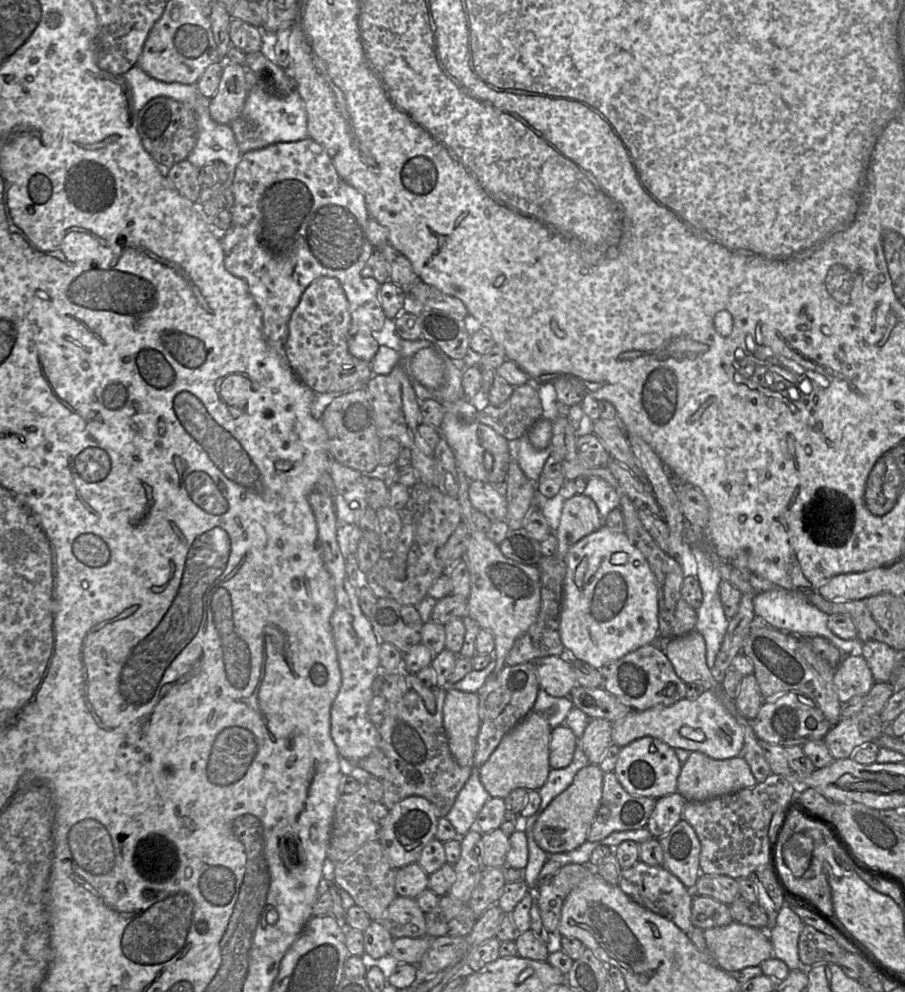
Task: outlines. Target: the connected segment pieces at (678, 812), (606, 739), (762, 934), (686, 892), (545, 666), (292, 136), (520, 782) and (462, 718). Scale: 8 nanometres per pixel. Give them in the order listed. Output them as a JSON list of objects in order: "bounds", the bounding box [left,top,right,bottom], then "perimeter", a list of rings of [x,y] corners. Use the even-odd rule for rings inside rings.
[{"bounds":[646,792,686,839],"perimeter":[[[678,792],[656,800],[646,825],[654,839],[659,839],[669,833],[683,819],[685,804],[686,800]]]},{"bounds":[580,718,613,765],"perimeter":[[[603,718],[590,719],[580,742],[590,764],[599,765],[607,750],[613,744],[612,722]]]},{"bounds":[704,921,773,973],"perimeter":[[[733,921],[727,926],[704,930],[704,937],[713,962],[728,973],[747,967],[760,966],[764,961],[773,957],[773,945],[765,929]]]},{"bounds":[619,861,695,934],"perimeter":[[[638,861],[628,869],[622,869],[619,888],[634,902],[674,922],[685,934],[694,925],[691,921],[691,905],[695,893],[663,866],[650,866]]]},{"bounds":[535,656,577,697],"perimeter":[[[548,656],[535,661],[540,689],[553,697],[569,697],[577,685],[571,661],[566,656]]]},{"bounds":[230,89,309,155],"perimeter":[[[259,89],[250,90],[241,114],[230,127],[242,155],[275,143],[295,142],[309,136],[303,100],[296,89],[284,99],[273,98]]]},{"bounds":[479,707,557,799],"perimeter":[[[557,707],[545,712],[531,710],[503,737],[496,750],[479,768],[481,783],[491,797],[505,799],[516,788],[539,790],[545,784],[551,770],[549,744],[552,729],[549,719],[556,711]]]},{"bounds":[443,687,480,767],"perimeter":[[[447,687],[443,725],[451,754],[457,763],[464,767],[473,767],[480,729],[478,694]]]}]

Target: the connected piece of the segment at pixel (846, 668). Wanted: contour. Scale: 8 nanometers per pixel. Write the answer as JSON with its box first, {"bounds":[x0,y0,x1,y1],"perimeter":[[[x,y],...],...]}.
{"bounds":[833,654,875,703],"perimeter":[[[861,654],[844,656],[835,669],[833,682],[840,703],[854,696],[867,696],[875,684],[872,672]]]}

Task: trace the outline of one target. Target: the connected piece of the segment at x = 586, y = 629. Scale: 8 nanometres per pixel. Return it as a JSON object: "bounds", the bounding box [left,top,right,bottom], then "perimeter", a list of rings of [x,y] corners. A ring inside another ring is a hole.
{"bounds":[560,525,658,669],"perimeter":[[[605,525],[574,544],[564,558],[567,572],[563,584],[560,638],[571,659],[581,660],[596,669],[616,661],[658,639],[658,599],[655,576],[625,532],[615,533]]]}

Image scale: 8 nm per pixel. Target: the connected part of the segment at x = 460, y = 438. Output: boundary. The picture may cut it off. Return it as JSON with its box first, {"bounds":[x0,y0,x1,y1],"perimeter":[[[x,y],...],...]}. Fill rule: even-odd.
{"bounds":[440,398,510,486],"perimeter":[[[467,398],[454,402],[443,402],[444,418],[440,431],[450,448],[452,449],[456,466],[462,469],[469,481],[482,481],[494,486],[501,486],[507,477],[510,463],[509,441],[497,433],[492,427],[477,420],[477,409]],[[485,455],[493,457],[493,467],[491,471],[485,468]]]}

